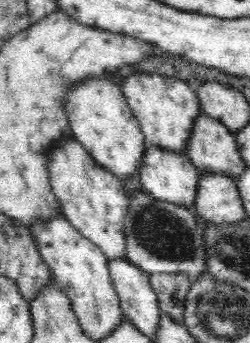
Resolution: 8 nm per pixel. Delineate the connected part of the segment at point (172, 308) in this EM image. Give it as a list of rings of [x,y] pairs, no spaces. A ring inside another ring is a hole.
[[[182,273],[149,274],[149,282],[152,289],[156,292],[158,305],[162,313],[170,314],[172,320],[176,323],[184,324],[185,299],[190,286],[193,284],[190,282],[190,276]]]

